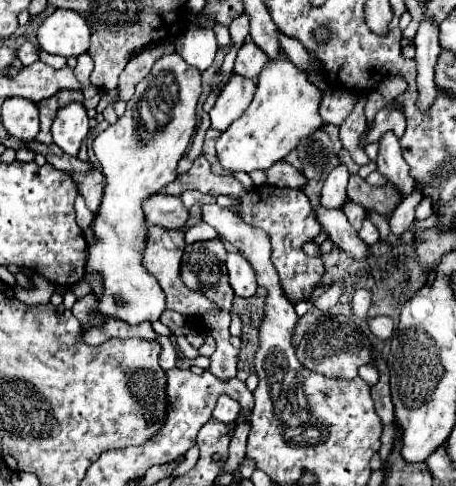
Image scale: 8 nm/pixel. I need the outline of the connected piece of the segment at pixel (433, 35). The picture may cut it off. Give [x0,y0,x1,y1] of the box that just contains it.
[414,17,440,111]

